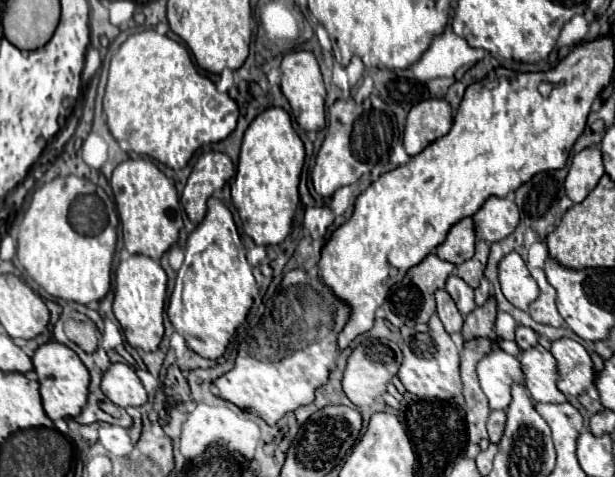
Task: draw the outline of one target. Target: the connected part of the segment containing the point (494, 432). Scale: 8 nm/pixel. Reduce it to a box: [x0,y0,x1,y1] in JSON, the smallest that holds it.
[487,411,505,443]

